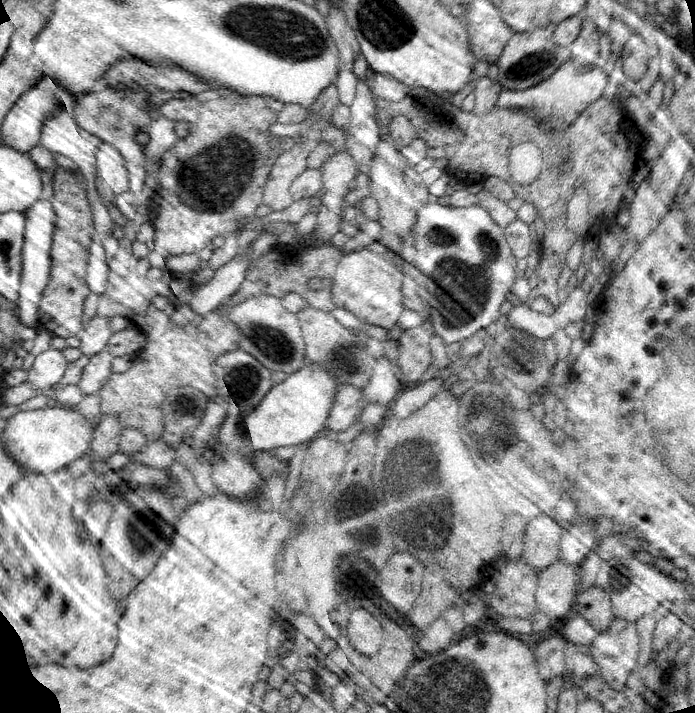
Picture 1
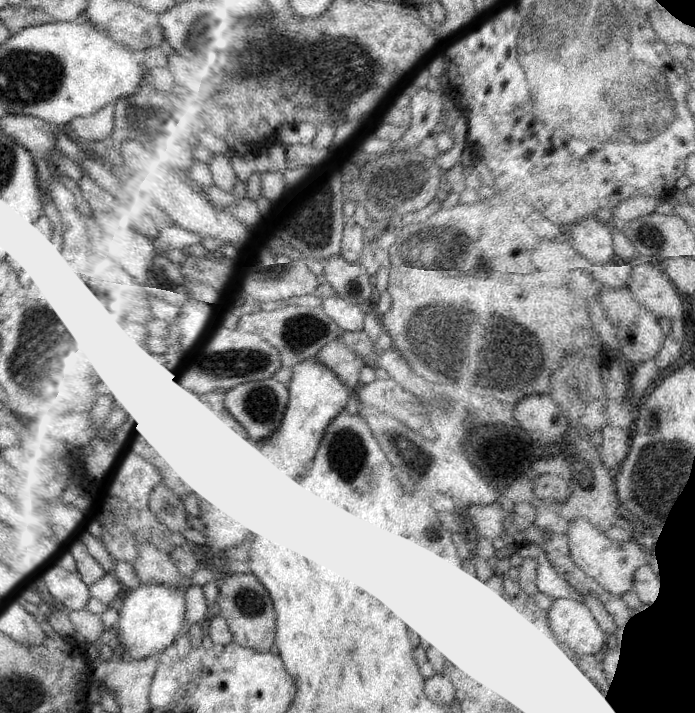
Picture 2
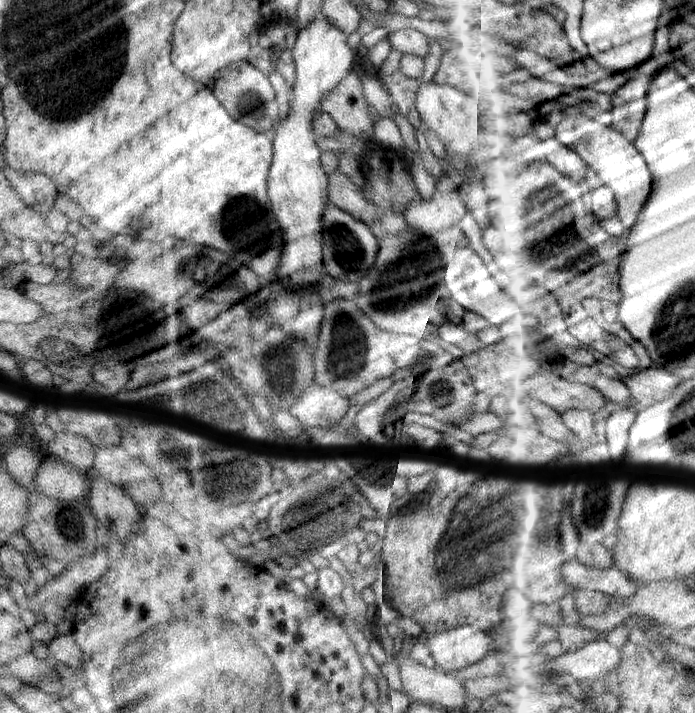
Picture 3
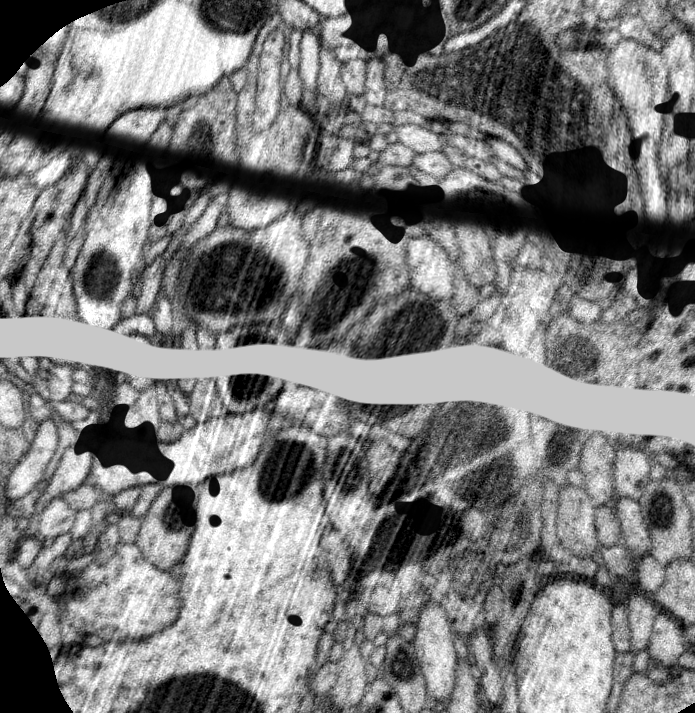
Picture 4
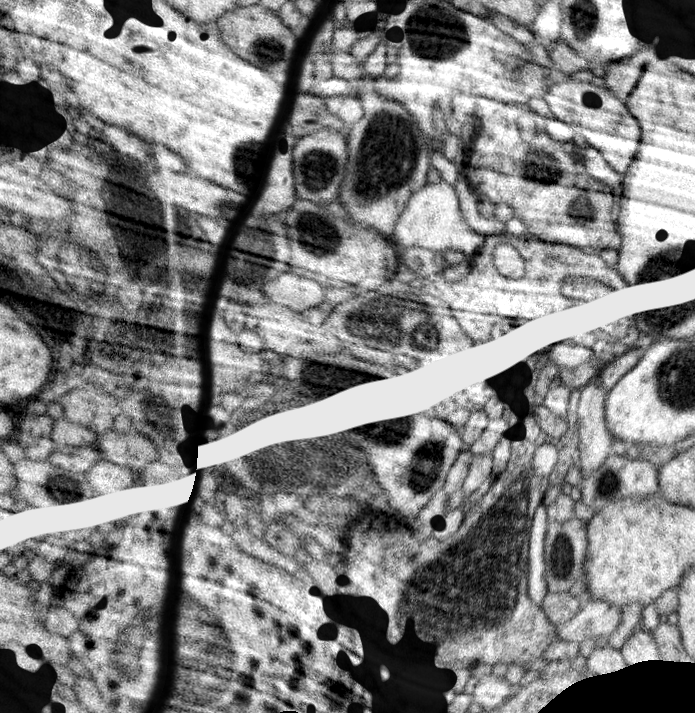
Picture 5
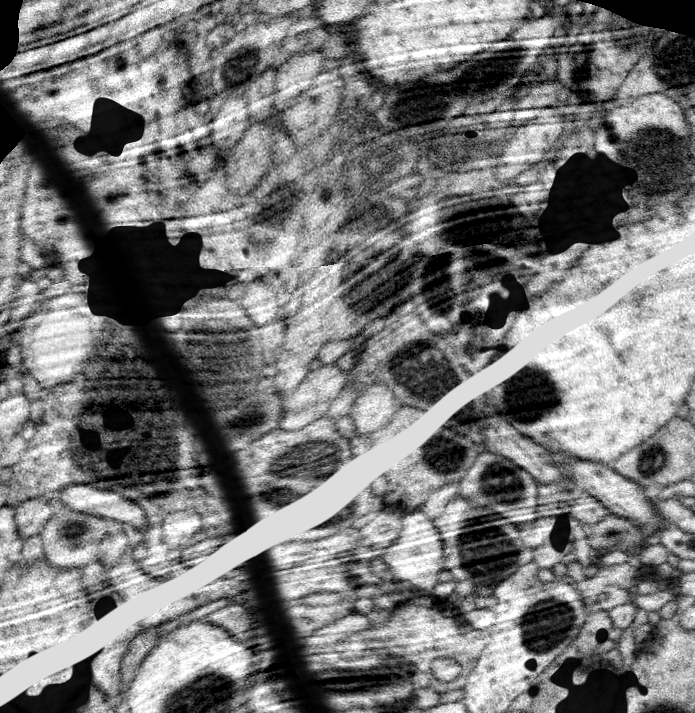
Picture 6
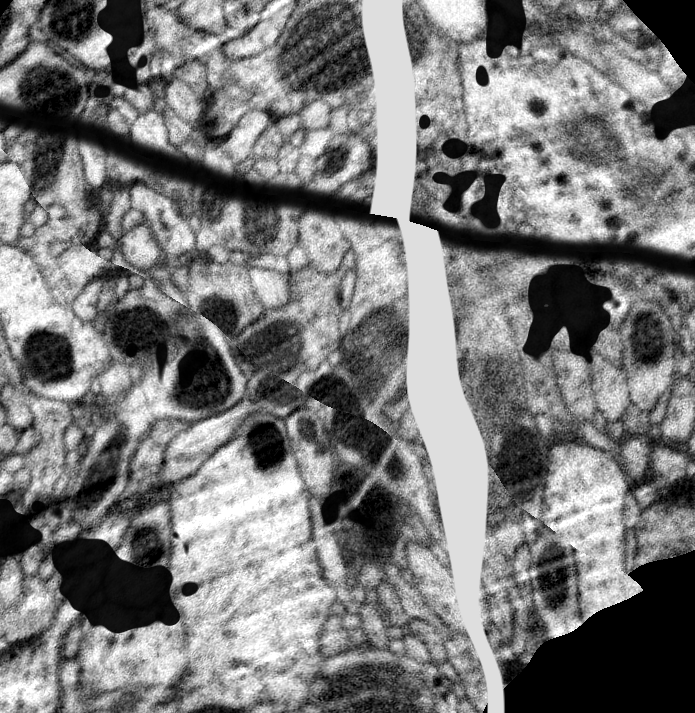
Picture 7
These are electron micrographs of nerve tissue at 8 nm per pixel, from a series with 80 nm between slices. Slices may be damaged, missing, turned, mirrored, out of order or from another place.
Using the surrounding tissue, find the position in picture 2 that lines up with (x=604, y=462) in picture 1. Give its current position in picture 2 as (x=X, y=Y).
(x=543, y=178)

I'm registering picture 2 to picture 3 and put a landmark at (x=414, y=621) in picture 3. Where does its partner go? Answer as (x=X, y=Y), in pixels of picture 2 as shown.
(x=429, y=34)

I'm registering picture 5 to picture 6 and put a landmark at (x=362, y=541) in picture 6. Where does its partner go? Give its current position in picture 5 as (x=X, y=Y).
(x=438, y=270)

